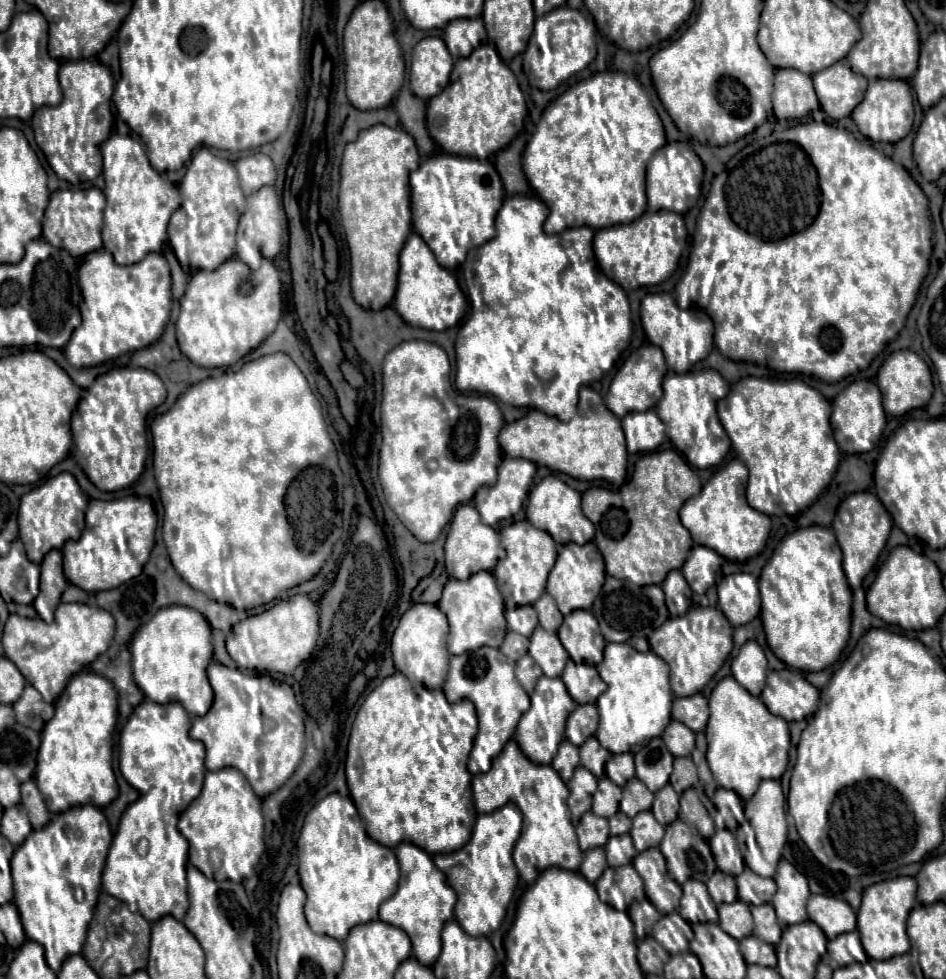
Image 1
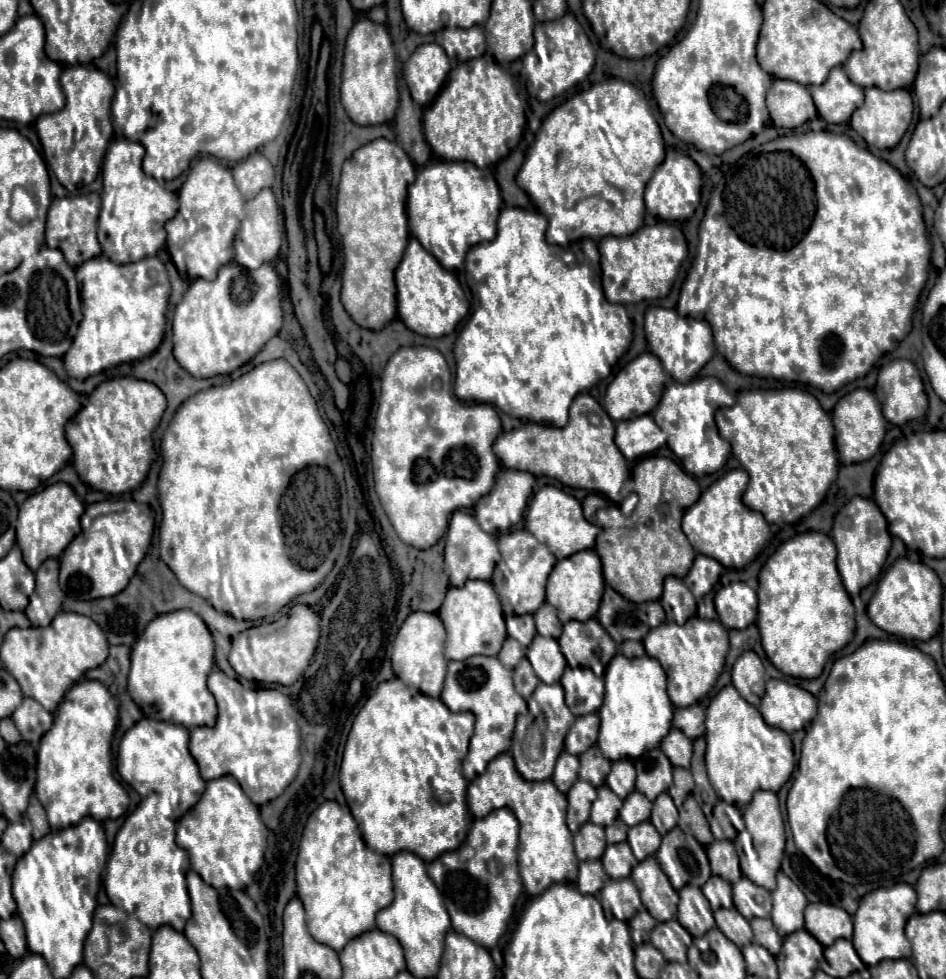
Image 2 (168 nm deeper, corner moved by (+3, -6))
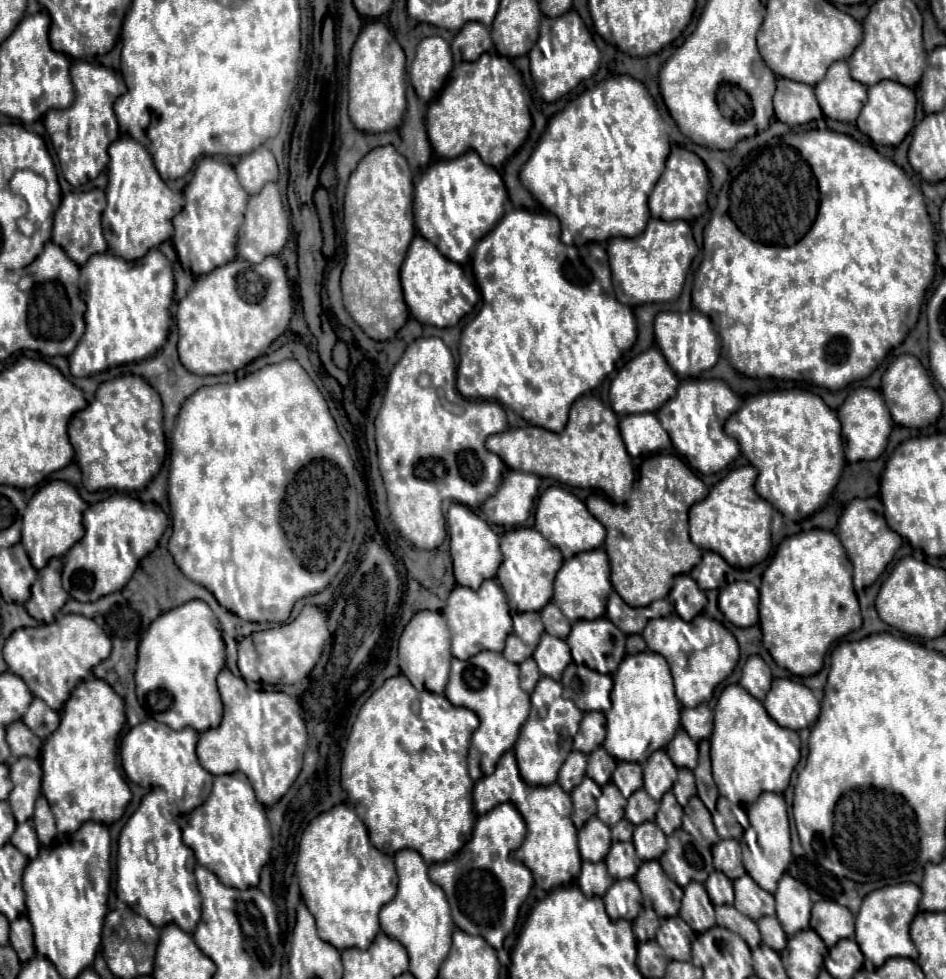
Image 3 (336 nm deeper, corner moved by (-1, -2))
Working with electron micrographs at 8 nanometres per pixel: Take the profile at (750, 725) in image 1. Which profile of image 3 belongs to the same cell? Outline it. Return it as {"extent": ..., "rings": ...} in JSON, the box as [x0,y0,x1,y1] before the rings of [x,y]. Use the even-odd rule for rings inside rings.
{"extent":[710,685,800,805],"rings":[[[740,685],[722,689],[714,709],[714,731],[710,737],[712,774],[720,796],[732,803],[751,805],[762,791],[782,793],[800,761],[800,737],[780,727],[758,699],[752,699]]]}

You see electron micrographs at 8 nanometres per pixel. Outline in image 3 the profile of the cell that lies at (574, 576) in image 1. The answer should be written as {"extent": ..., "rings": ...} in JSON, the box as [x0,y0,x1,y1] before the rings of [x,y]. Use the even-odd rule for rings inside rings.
{"extent":[552,549,612,621],"rings":[[[592,549],[592,551],[582,551],[582,553],[578,553],[572,559],[566,559],[562,563],[562,567],[554,579],[552,601],[560,607],[560,611],[570,621],[598,619],[604,615],[604,607],[606,607],[610,591],[612,591],[612,585],[610,585],[608,555],[604,549]]]}

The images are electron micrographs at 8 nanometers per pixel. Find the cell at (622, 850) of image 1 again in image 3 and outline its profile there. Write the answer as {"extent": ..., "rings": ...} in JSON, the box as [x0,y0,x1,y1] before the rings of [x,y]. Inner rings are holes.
{"extent":[606,843,640,879],"rings":[[[612,843],[610,853],[606,855],[606,867],[608,873],[614,879],[630,879],[636,875],[640,867],[640,857],[636,855],[636,849],[632,843]]]}

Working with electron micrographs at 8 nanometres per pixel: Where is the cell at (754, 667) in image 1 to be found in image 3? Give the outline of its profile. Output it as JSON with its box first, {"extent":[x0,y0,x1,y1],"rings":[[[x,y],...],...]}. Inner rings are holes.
{"extent":[740,655,772,701],"rings":[[[750,655],[742,667],[740,685],[758,701],[764,701],[764,695],[770,691],[772,673],[760,655]]]}

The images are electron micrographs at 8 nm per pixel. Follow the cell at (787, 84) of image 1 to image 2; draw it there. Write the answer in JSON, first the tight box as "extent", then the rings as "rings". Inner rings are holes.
{"extent":[766,79,816,129],"rings":[[[774,79],[766,95],[766,105],[775,127],[794,129],[816,117],[816,107],[808,87],[788,79]]]}

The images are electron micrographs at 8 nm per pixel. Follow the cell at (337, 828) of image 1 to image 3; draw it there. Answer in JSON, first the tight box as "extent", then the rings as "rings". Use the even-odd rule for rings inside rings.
{"extent":[296,805,396,951],"rings":[[[334,805],[330,811],[318,815],[312,819],[312,823],[306,827],[302,839],[300,839],[298,861],[296,861],[296,875],[300,883],[300,893],[310,909],[310,913],[316,919],[318,937],[326,943],[332,943],[338,951],[348,947],[368,947],[376,933],[380,931],[378,913],[396,895],[396,867],[392,863],[390,855],[384,855],[382,851],[376,851],[368,839],[368,831],[364,823],[358,819],[358,815],[348,805]]]}

